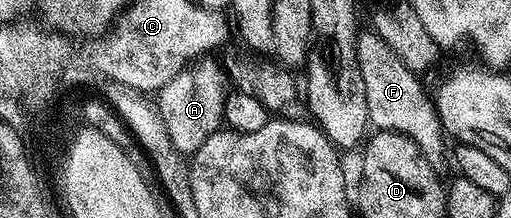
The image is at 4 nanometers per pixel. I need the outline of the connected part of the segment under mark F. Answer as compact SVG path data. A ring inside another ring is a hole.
M371 31L356 34L356 58L358 71L362 71L362 83L366 83L366 111L368 123L373 130L385 133L401 133L413 141L426 155L430 167L443 174L444 141L446 134L440 126L440 117L436 114L433 100L420 86L421 78L392 50L390 43L382 35Z

